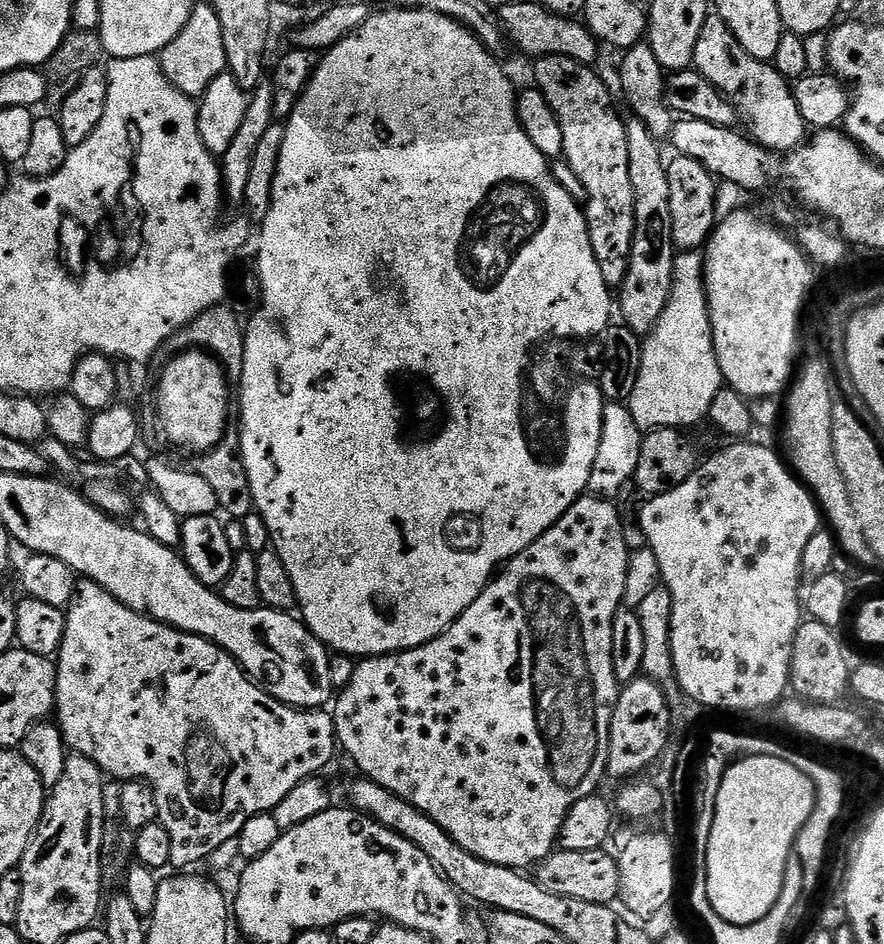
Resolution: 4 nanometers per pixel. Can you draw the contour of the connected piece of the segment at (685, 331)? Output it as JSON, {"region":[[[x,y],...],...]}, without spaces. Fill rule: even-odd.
{"region":[[[681,251],[674,261],[674,278],[672,279],[672,289],[666,310],[662,310],[662,318],[656,320],[652,331],[648,333],[642,344],[640,354],[640,369],[638,370],[638,382],[634,382],[634,390],[626,402],[630,414],[633,415],[634,422],[641,430],[651,430],[653,428],[678,428],[688,430],[691,424],[696,424],[701,419],[707,417],[710,406],[714,398],[720,393],[721,388],[725,387],[724,375],[720,372],[718,358],[714,354],[714,338],[712,337],[712,327],[710,326],[710,314],[708,313],[708,295],[704,289],[704,257],[699,251]]]}

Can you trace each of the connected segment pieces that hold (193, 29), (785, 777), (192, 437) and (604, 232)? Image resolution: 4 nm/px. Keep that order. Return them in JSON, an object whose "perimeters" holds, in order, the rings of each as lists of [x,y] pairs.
{"perimeters":[[[[200,2],[193,7],[186,26],[159,53],[160,71],[178,91],[193,98],[204,95],[204,91],[228,67],[226,62],[226,46],[222,46],[222,26],[218,22],[218,14],[207,2]]],[[[771,754],[745,756],[728,765],[716,791],[716,813],[708,835],[708,850],[703,857],[704,867],[708,869],[708,897],[723,920],[738,926],[750,926],[761,920],[774,902],[778,902],[784,871],[793,859],[796,839],[815,805],[816,788],[811,778],[782,758]]],[[[189,350],[175,353],[172,360],[164,368],[160,381],[156,384],[156,412],[160,415],[160,424],[168,435],[172,444],[180,448],[189,448],[195,454],[209,452],[224,439],[225,432],[229,431],[228,424],[228,387],[230,381],[224,367],[216,361],[215,356],[203,350]]],[[[541,56],[535,61],[535,87],[550,102],[550,110],[562,126],[564,143],[563,159],[572,167],[571,175],[582,182],[588,195],[586,215],[590,246],[594,246],[594,258],[598,258],[598,267],[602,270],[602,279],[609,286],[618,286],[626,278],[628,255],[632,252],[632,234],[636,219],[634,218],[634,186],[630,186],[630,162],[628,161],[628,143],[622,116],[612,109],[612,96],[608,88],[592,73],[587,64],[579,64],[569,56]]]]}

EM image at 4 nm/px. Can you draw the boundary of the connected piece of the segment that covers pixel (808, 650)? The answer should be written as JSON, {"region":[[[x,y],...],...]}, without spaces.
{"region":[[[808,618],[798,626],[794,646],[792,647],[792,675],[790,688],[799,699],[810,700],[814,704],[836,704],[850,692],[850,663],[844,648],[840,645],[837,633],[830,626],[822,626],[822,622]]]}

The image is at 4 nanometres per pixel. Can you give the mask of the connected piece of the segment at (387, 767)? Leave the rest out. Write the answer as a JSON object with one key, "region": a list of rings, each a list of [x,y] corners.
{"region":[[[581,495],[570,506],[570,510],[562,514],[560,521],[542,534],[542,538],[526,546],[526,550],[513,556],[493,575],[482,594],[474,598],[472,605],[441,636],[405,652],[361,659],[354,670],[354,678],[350,678],[348,685],[339,689],[335,697],[334,719],[339,747],[348,751],[349,758],[364,771],[361,773],[378,786],[398,794],[398,798],[411,802],[415,808],[422,810],[422,814],[438,822],[438,826],[442,826],[442,830],[446,830],[446,834],[450,834],[450,838],[454,838],[462,850],[470,850],[470,854],[486,862],[517,870],[528,870],[541,864],[557,847],[562,822],[566,814],[570,814],[570,806],[593,795],[599,789],[596,787],[606,780],[610,718],[621,689],[614,674],[610,642],[614,614],[624,604],[630,551],[620,512],[614,505],[611,499]]]}

